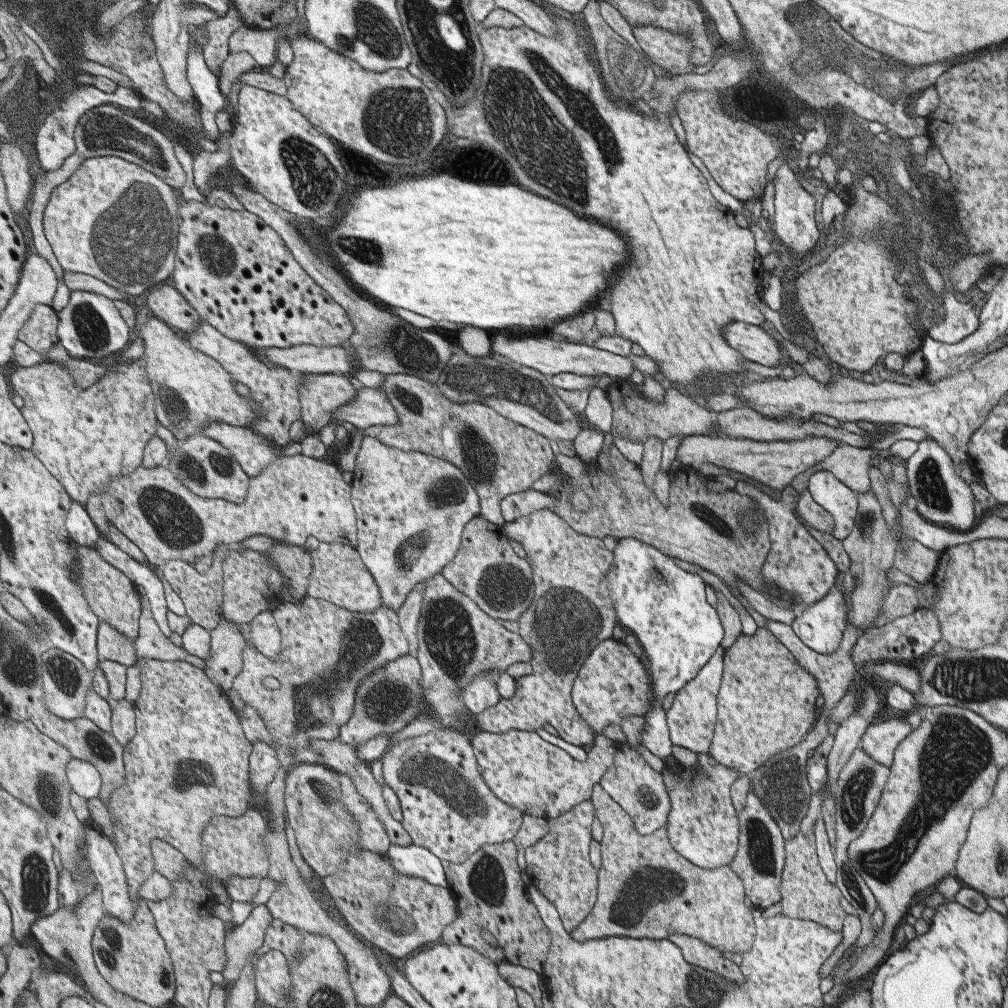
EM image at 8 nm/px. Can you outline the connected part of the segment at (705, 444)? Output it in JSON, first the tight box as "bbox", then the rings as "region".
{"bbox":[677,435,840,491],"region":[[[688,435],[683,437],[677,449],[677,459],[696,471],[701,464],[716,464],[745,476],[759,480],[768,487],[783,491],[790,486],[797,474],[805,468],[816,466],[828,458],[834,449],[840,446],[839,440],[830,440],[823,436],[807,436],[802,440],[758,441],[750,438],[728,438],[708,435]]]}

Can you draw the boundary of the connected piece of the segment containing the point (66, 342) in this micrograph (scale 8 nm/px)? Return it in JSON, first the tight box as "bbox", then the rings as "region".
{"bbox":[59,290,132,358],"region":[[[74,290],[71,292],[71,301],[59,315],[61,342],[72,357],[106,358],[112,352],[124,351],[128,342],[132,340],[132,328],[124,320],[120,308],[112,298],[104,294]]]}

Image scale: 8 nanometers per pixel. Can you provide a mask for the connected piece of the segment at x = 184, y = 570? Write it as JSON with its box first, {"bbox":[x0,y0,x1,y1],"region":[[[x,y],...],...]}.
{"bbox":[160,544,231,632],"region":[[[222,544],[214,550],[211,556],[212,567],[206,574],[198,572],[198,570],[194,568],[194,565],[182,560],[170,561],[168,565],[160,570],[165,578],[173,584],[176,592],[182,595],[188,607],[189,616],[196,624],[200,624],[200,626],[204,626],[204,628],[212,632],[218,629],[218,626],[222,623],[222,619],[225,618],[226,593],[223,564],[226,558],[226,552],[229,552],[229,550],[231,550],[231,547],[226,544]]]}

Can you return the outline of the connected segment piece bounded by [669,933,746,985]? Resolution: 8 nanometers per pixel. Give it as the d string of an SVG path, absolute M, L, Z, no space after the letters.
M672 933L669 939L680 947L686 962L693 966L716 973L732 983L740 982L742 985L746 981L742 968L737 966L732 959L722 957L722 951L716 947L686 934Z

